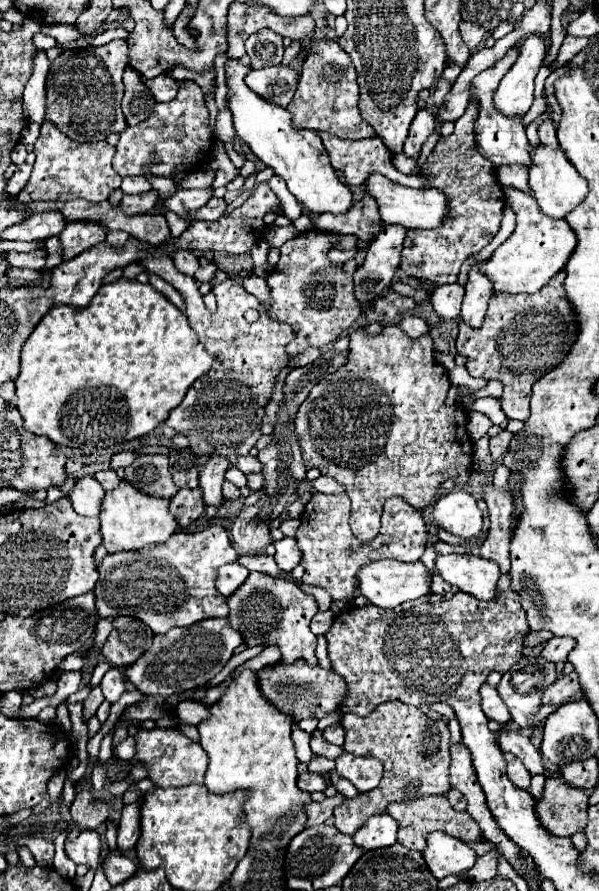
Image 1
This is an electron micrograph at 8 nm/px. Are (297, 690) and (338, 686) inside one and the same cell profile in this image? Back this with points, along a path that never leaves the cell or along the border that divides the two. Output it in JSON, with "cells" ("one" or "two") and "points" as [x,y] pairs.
{"cells":"one","points":[[317,688]]}

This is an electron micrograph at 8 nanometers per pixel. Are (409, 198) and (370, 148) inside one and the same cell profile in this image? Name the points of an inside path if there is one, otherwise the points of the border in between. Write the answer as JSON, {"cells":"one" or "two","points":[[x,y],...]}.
{"cells":"two","points":[[365,183],[370,175],[377,173],[396,183],[400,183],[400,185],[413,187],[414,189],[429,187]]}

